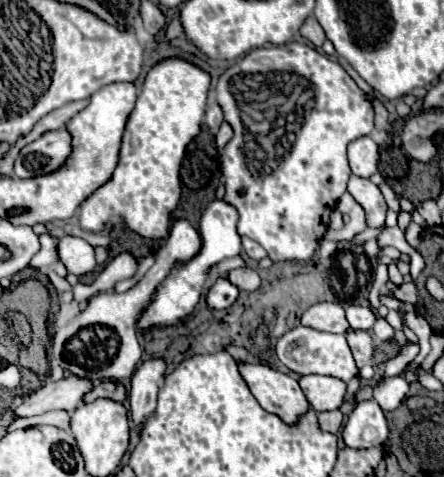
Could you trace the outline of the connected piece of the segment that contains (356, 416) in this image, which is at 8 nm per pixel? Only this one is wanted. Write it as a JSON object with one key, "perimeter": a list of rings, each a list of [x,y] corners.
{"perimeter":[[[374,400],[358,402],[344,426],[344,442],[350,448],[372,448],[384,444],[388,424],[382,408]]]}

